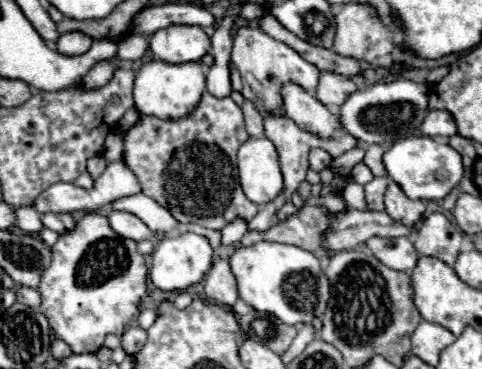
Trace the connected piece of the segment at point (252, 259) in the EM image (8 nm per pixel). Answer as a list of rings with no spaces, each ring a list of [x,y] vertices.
[[[262,240],[254,246],[238,248],[230,258],[230,266],[238,280],[238,296],[258,312],[274,314],[284,324],[310,324],[326,310],[330,298],[328,276],[324,276],[320,260],[300,246]]]

